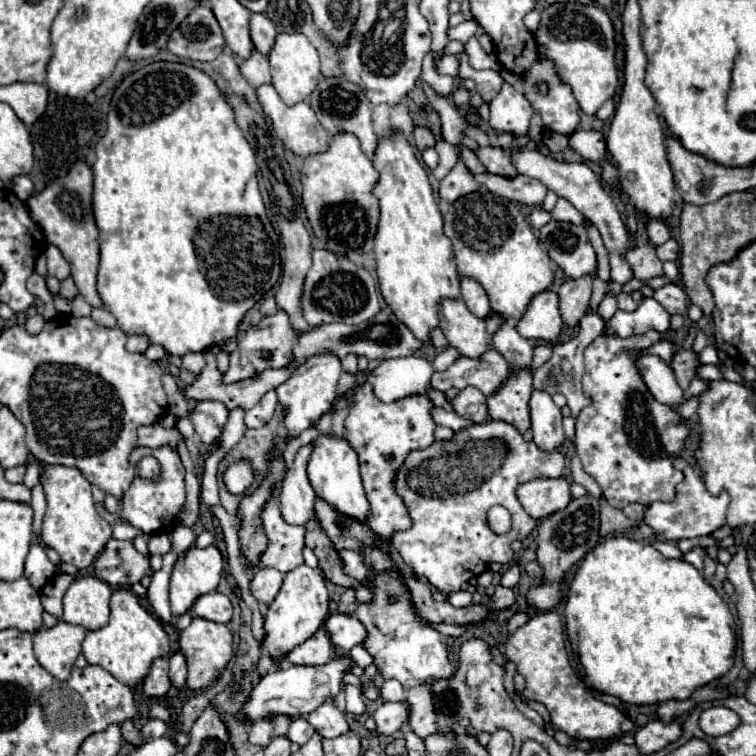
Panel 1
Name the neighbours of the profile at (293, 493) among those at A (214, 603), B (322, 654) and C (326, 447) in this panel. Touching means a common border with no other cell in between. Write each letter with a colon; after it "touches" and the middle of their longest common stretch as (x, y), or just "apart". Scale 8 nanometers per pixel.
A: apart
B: apart
C: touches (307, 473)

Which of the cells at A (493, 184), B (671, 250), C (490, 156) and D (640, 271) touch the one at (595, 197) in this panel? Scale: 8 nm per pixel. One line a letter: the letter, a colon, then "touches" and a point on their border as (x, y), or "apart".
A: touches (533, 178)
B: apart
C: touches (513, 162)
D: touches (627, 261)

